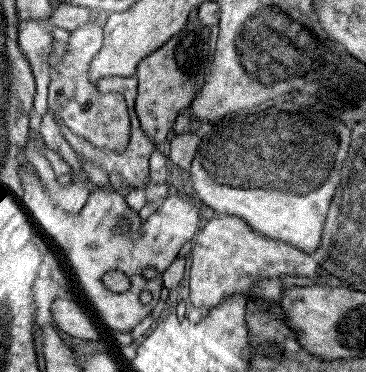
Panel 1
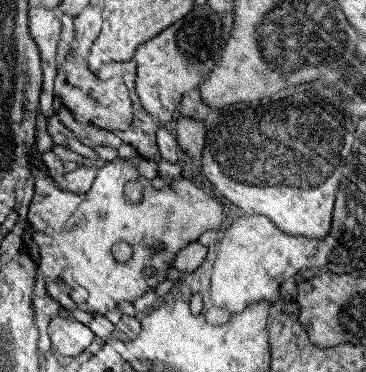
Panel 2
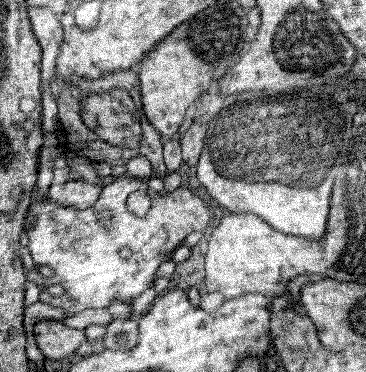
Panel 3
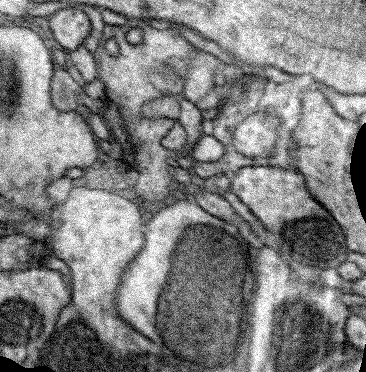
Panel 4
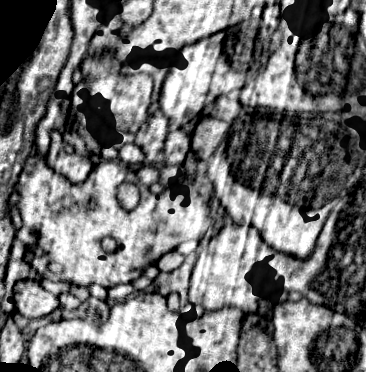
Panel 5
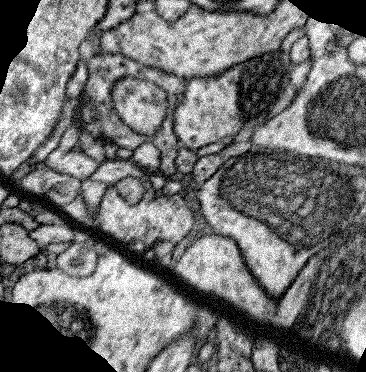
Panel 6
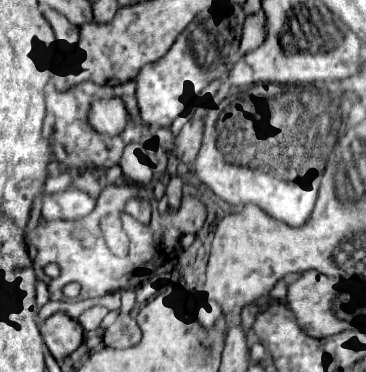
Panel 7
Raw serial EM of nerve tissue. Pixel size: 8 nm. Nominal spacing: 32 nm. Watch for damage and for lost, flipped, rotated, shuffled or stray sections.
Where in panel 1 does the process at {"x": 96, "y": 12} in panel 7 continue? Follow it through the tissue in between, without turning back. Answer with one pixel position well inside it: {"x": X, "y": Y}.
{"x": 102, "y": 117}

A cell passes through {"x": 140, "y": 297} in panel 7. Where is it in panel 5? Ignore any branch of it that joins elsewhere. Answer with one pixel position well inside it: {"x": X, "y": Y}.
{"x": 126, "y": 290}

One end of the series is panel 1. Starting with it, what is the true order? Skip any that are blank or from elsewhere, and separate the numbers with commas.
1, 2, 5, 3, 6, 4, 7

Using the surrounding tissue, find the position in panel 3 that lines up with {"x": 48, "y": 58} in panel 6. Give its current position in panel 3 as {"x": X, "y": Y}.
{"x": 17, "y": 112}

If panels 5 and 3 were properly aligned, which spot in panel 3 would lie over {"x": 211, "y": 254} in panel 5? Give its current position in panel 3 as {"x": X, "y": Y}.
{"x": 218, "y": 243}

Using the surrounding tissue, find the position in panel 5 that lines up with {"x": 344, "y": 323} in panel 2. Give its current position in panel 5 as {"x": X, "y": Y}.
{"x": 315, "y": 356}

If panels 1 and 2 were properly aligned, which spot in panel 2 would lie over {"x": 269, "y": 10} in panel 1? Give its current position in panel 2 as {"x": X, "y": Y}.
{"x": 291, "y": 0}

